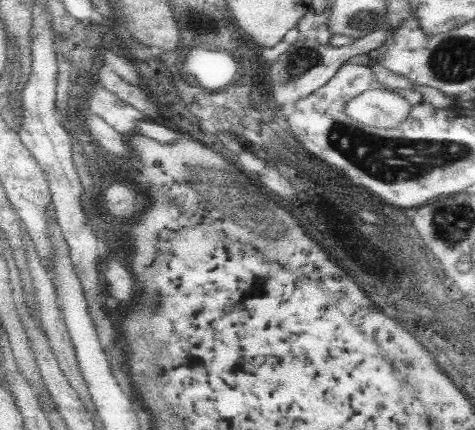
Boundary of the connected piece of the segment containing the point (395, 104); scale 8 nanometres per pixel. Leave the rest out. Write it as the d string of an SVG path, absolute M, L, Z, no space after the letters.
M387 88L367 89L347 101L343 112L355 123L375 128L395 128L406 118L409 102Z

